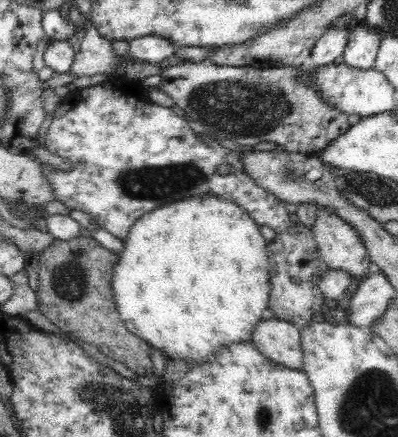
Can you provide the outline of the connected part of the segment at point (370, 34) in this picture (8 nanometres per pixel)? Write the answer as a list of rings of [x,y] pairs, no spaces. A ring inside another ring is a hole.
[[[356,23],[350,28],[349,39],[344,49],[344,62],[354,68],[370,70],[380,46],[380,37],[374,28],[365,28]]]

